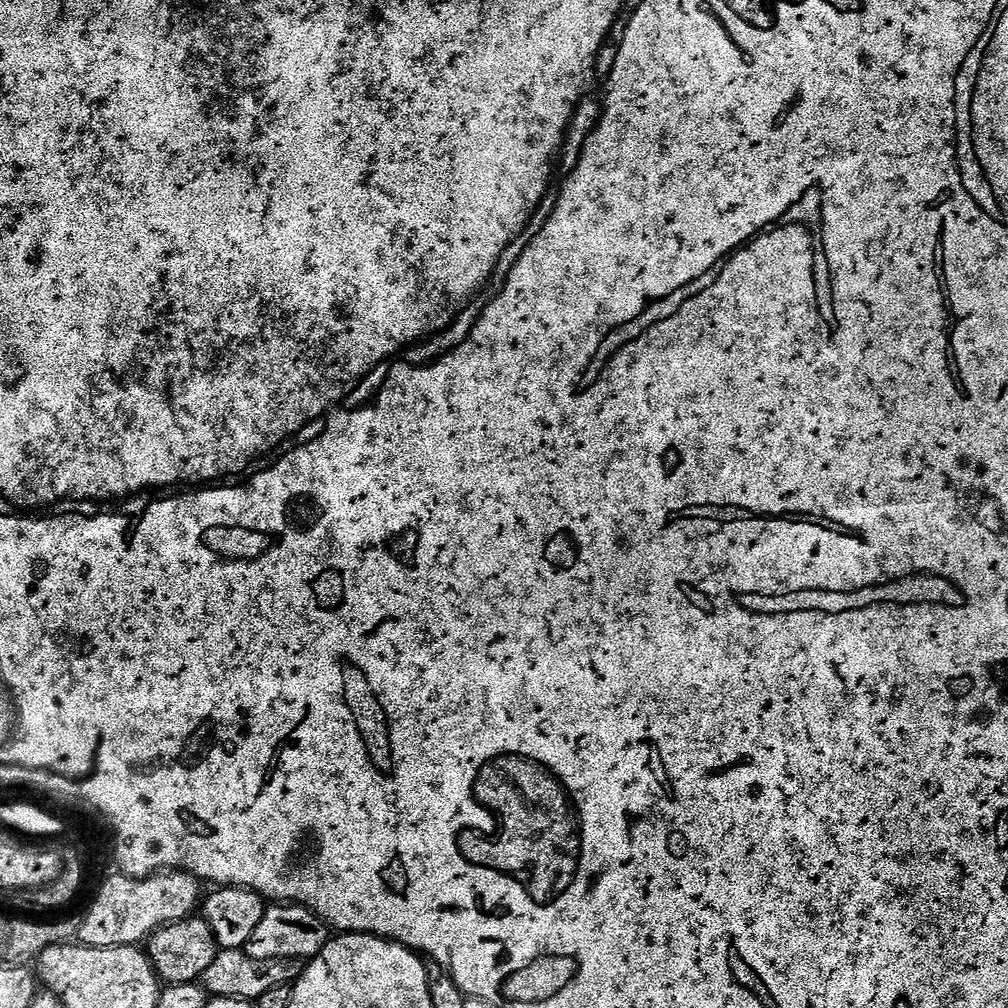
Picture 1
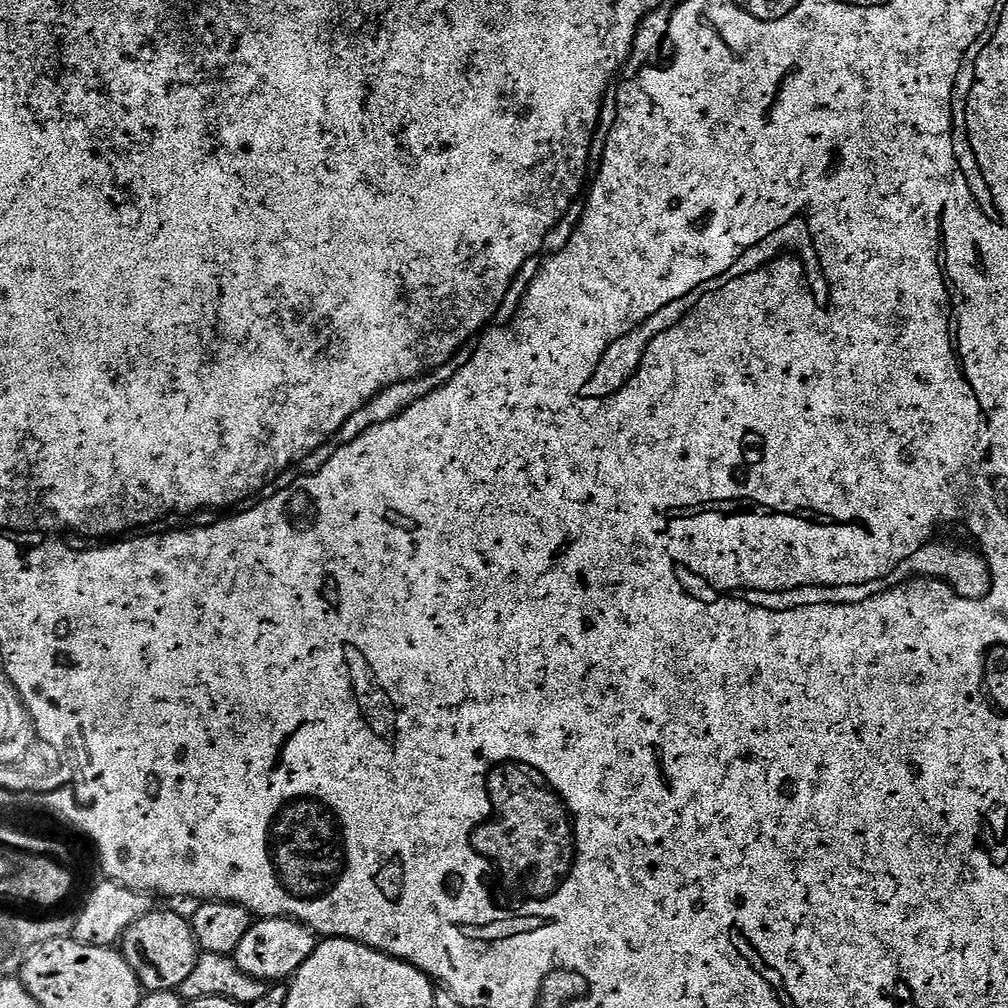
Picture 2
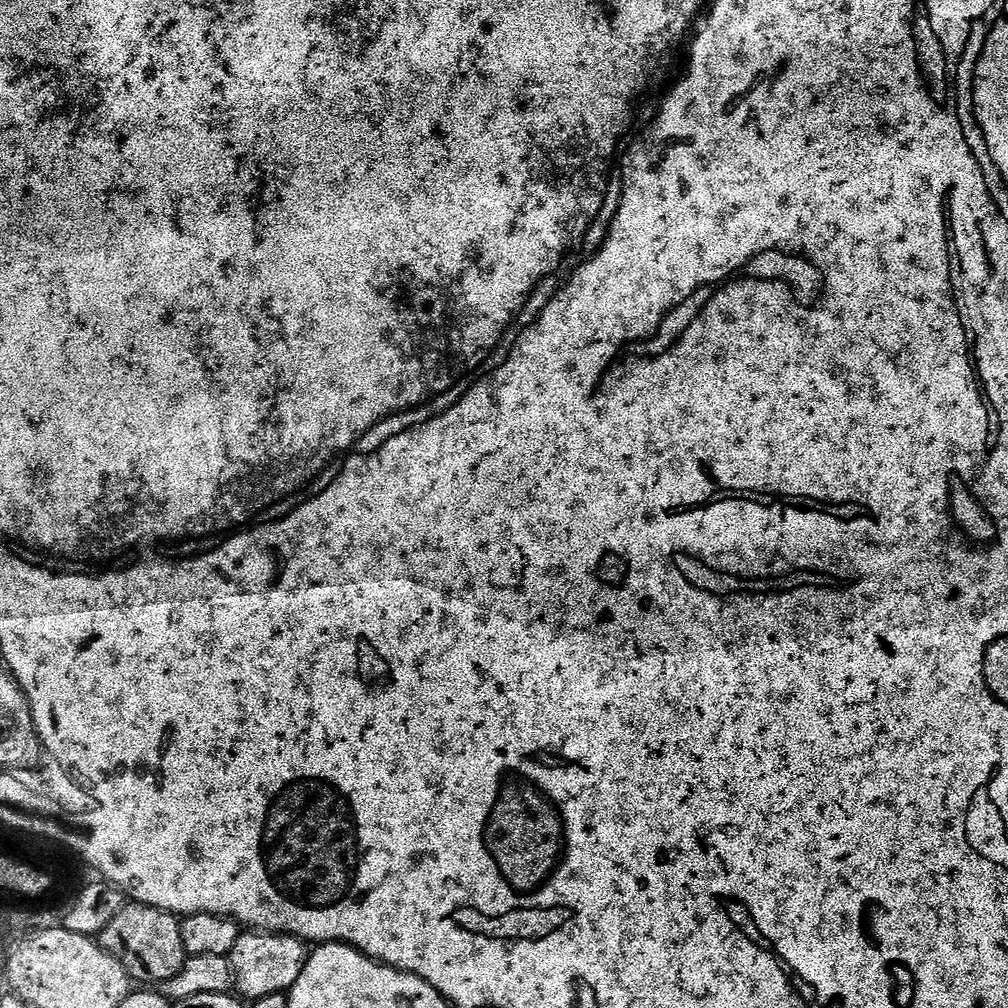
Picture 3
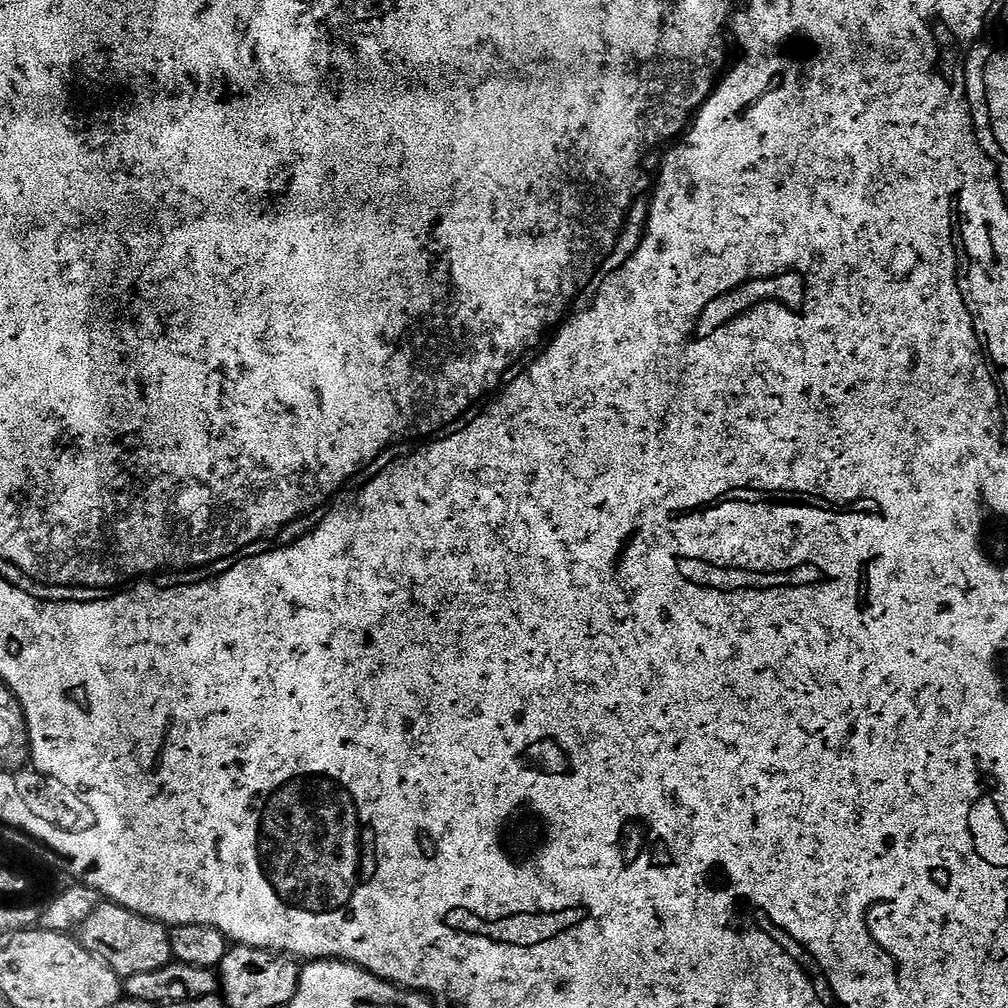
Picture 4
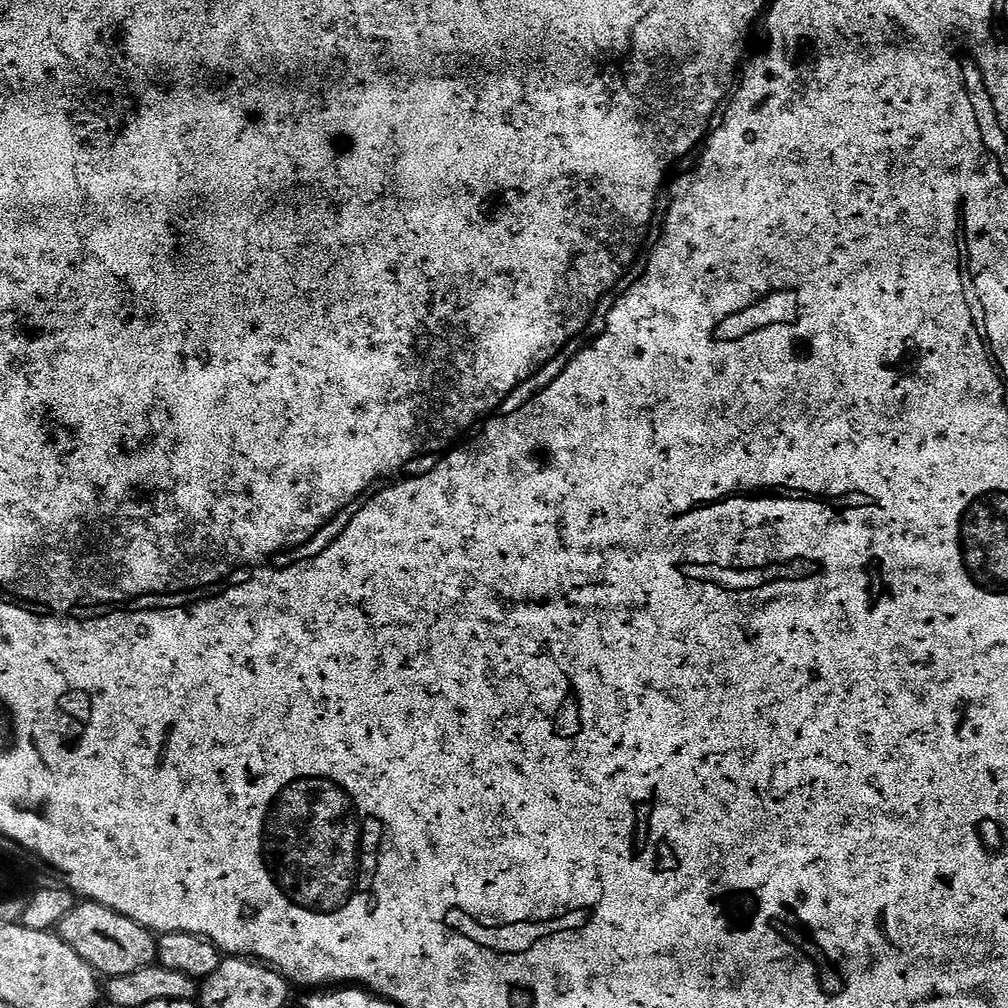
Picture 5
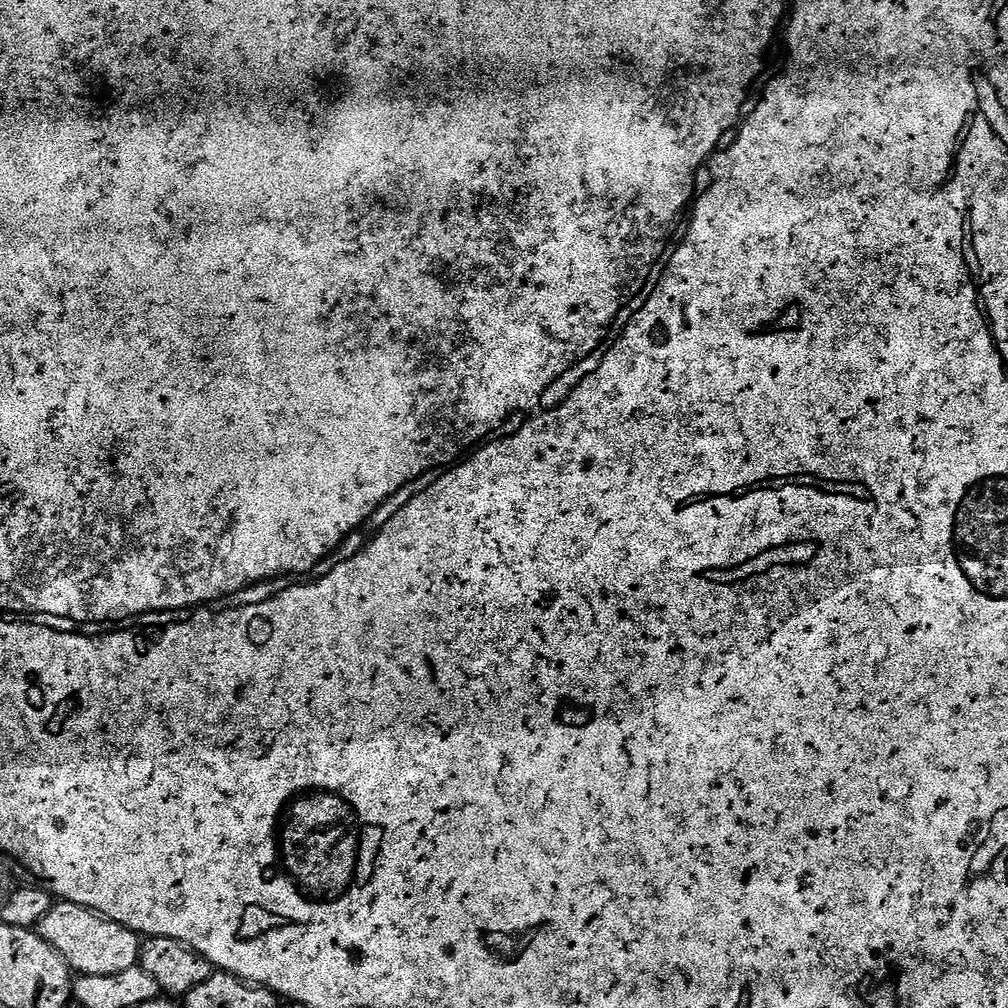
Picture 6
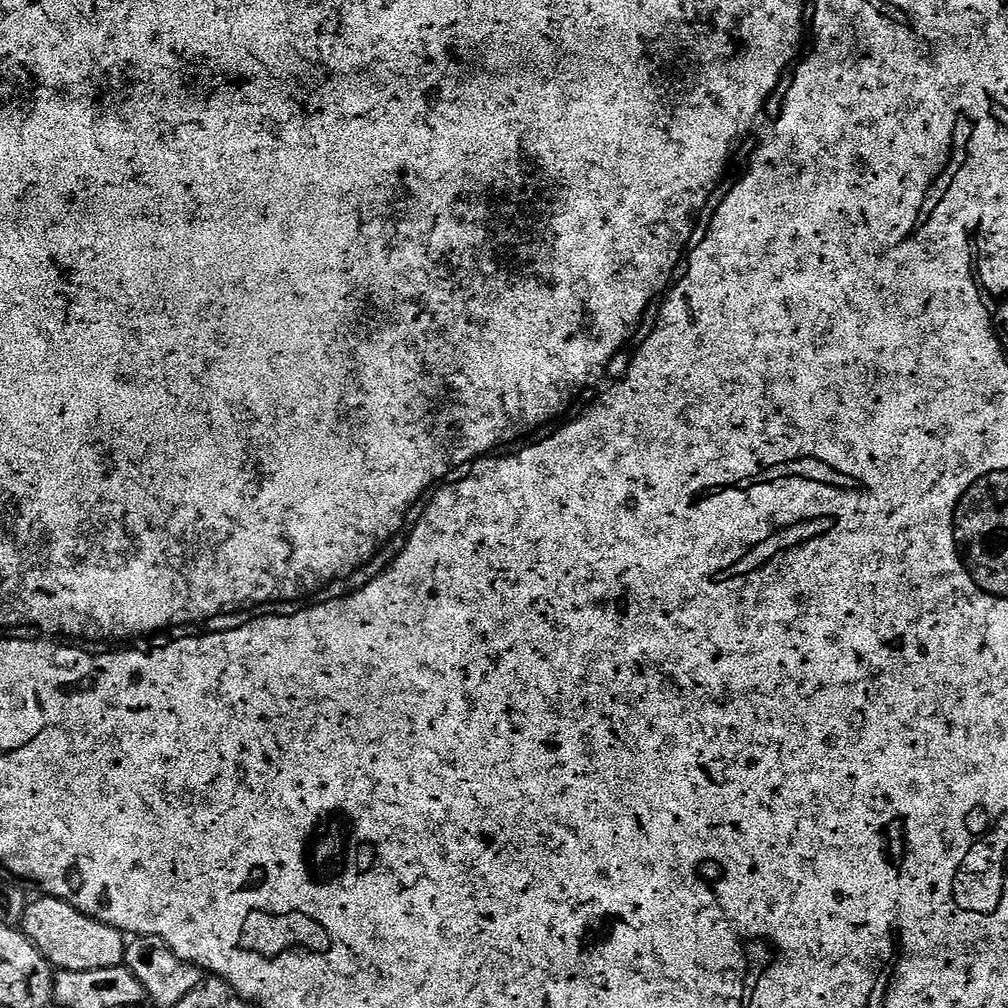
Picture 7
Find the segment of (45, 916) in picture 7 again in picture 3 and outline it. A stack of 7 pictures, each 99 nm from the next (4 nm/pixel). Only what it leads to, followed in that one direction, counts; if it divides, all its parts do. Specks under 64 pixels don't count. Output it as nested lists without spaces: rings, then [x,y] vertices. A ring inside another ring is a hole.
[[[135,902],[125,903],[124,908],[114,914],[106,930],[100,932],[98,943],[128,971],[133,981],[141,980],[144,986],[158,986],[174,978],[174,974],[182,970],[186,959],[180,920],[171,912]]]

